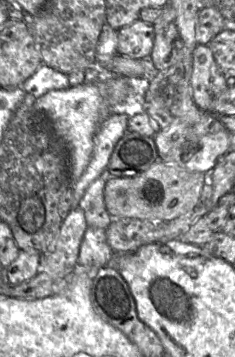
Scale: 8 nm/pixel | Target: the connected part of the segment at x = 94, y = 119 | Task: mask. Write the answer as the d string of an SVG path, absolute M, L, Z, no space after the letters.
M84 82L65 90L51 90L36 98L36 107L46 115L54 131L65 142L69 153L70 180L72 184L76 183L92 157L95 136L101 124L111 115L105 96L105 84Z

